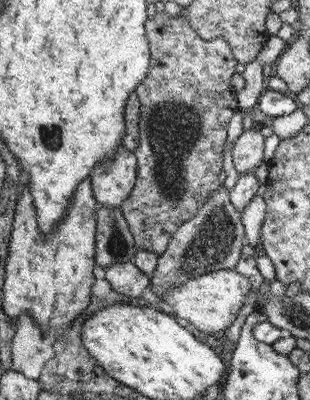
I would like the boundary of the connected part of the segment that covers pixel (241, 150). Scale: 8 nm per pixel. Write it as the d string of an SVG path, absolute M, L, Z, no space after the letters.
M252 128L248 132L242 132L236 142L232 144L232 162L234 162L234 170L240 172L248 172L248 170L256 170L262 164L262 144L264 144L264 136L260 136L258 128Z

